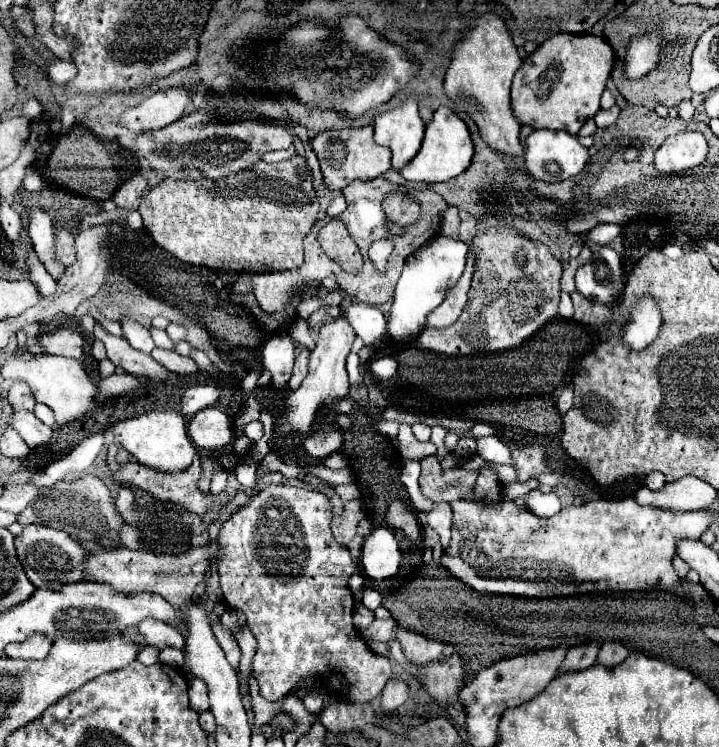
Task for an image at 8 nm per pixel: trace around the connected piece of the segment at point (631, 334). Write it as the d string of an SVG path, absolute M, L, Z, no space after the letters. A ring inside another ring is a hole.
M649 297L635 303L629 323L623 333L623 341L631 349L645 349L657 337L661 325L661 313L657 311L657 303Z

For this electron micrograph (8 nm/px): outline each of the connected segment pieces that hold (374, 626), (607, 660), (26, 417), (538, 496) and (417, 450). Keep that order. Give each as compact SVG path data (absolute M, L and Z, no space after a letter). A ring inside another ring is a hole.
M389 617L389 619L375 619L371 623L371 627L365 633L361 633L361 635L363 635L365 641L371 641L371 639L375 639L375 641L391 641L395 625L397 623L395 623L393 617Z
M603 643L601 651L599 651L599 657L597 657L597 663L599 665L605 665L605 667L615 667L619 663L623 663L627 659L629 651L621 645L621 643Z
M13 409L9 417L9 425L23 437L23 441L29 447L39 447L45 445L53 439L53 429L41 423L33 411L23 411L23 409Z
M533 489L527 493L527 509L539 517L553 517L561 511L561 501L555 493L543 493Z
M405 423L401 425L397 439L401 443L399 453L401 453L401 457L405 461L421 461L427 455L435 455L437 453L437 447L433 443L429 443L429 441L421 443L421 441L417 441L415 435L413 435L413 431L411 431L411 427L405 425Z

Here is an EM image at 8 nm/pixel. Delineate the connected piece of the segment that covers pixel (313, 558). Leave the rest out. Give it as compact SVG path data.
M271 485L247 507L233 513L219 531L217 541L223 555L217 567L223 597L231 609L245 615L247 627L257 639L253 673L259 683L259 693L267 701L289 695L291 689L307 677L329 681L341 675L339 689L343 689L343 699L347 703L371 703L393 675L389 659L373 653L353 627L351 615L355 599L347 587L347 579L353 575L351 551L349 547L339 547L331 533L331 509L331 501L319 491Z

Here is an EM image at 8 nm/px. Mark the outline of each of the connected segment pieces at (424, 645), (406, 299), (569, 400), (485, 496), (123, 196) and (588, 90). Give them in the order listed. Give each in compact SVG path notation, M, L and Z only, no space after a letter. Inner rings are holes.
M397 627L397 639L403 647L403 653L407 659L411 659L413 663L427 663L427 661L435 661L443 655L443 643L425 635L419 635L417 631L405 629L405 627Z
M443 235L431 239L425 243L425 247L419 247L407 261L401 273L401 279L395 287L395 301L391 305L391 319L387 323L387 331L393 339L411 341L421 333L425 327L427 315L439 307L447 295L447 291L459 281L465 269L467 259L467 245L463 241L453 241Z
M565 387L563 393L557 399L557 409L561 411L561 415L565 415L565 411L569 411L571 405L573 405L573 389L571 387Z
M481 467L477 483L475 483L475 495L483 503L497 503L499 497L495 497L495 483L499 483L497 473L491 467Z
M137 173L133 179L125 181L125 183L119 187L119 191L115 193L113 201L117 203L119 209L125 209L125 211L135 209L145 189L147 189L147 175L145 175L145 173Z
M557 33L523 59L511 89L511 109L521 125L563 129L575 135L599 111L599 97L613 67L613 49L603 37Z

